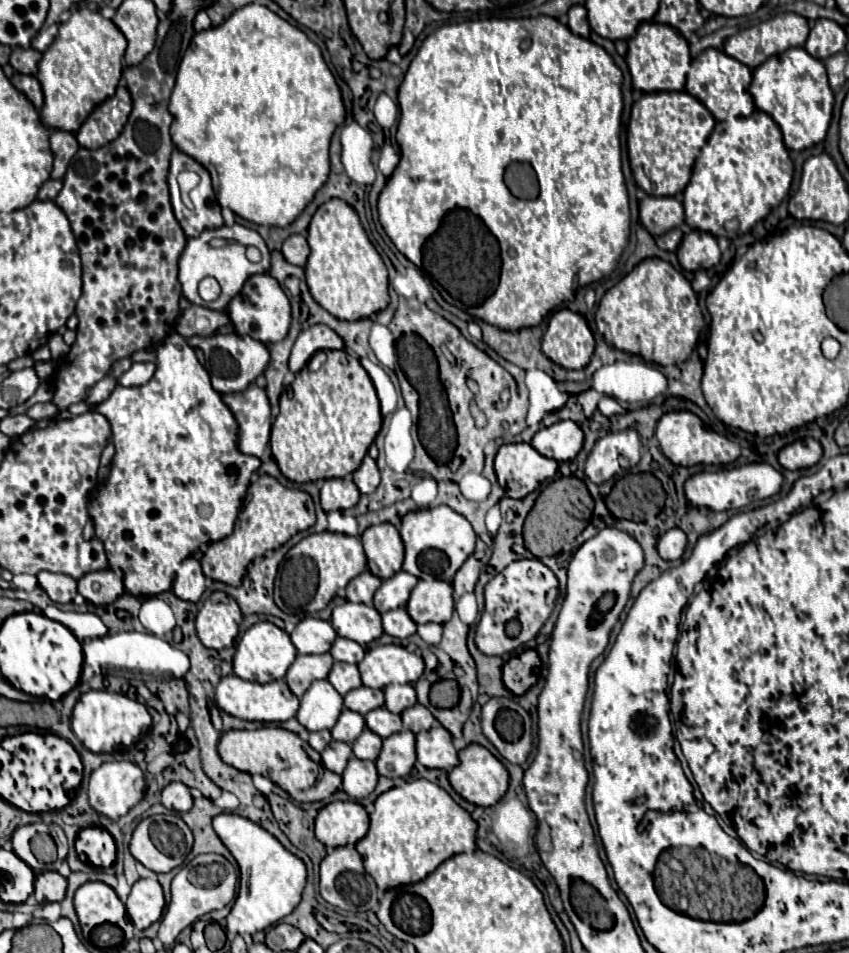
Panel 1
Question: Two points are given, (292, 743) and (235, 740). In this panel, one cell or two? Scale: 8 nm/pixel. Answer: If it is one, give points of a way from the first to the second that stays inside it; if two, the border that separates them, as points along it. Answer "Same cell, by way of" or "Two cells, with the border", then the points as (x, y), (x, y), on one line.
Same cell, by way of (254, 751)

